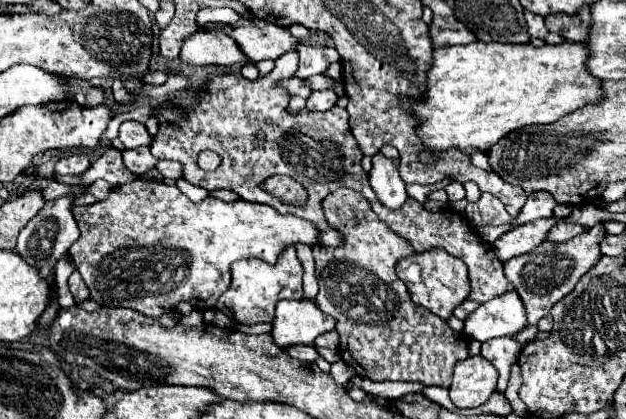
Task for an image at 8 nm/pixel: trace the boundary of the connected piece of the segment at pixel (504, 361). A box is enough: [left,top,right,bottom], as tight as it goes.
[480,337,522,391]

